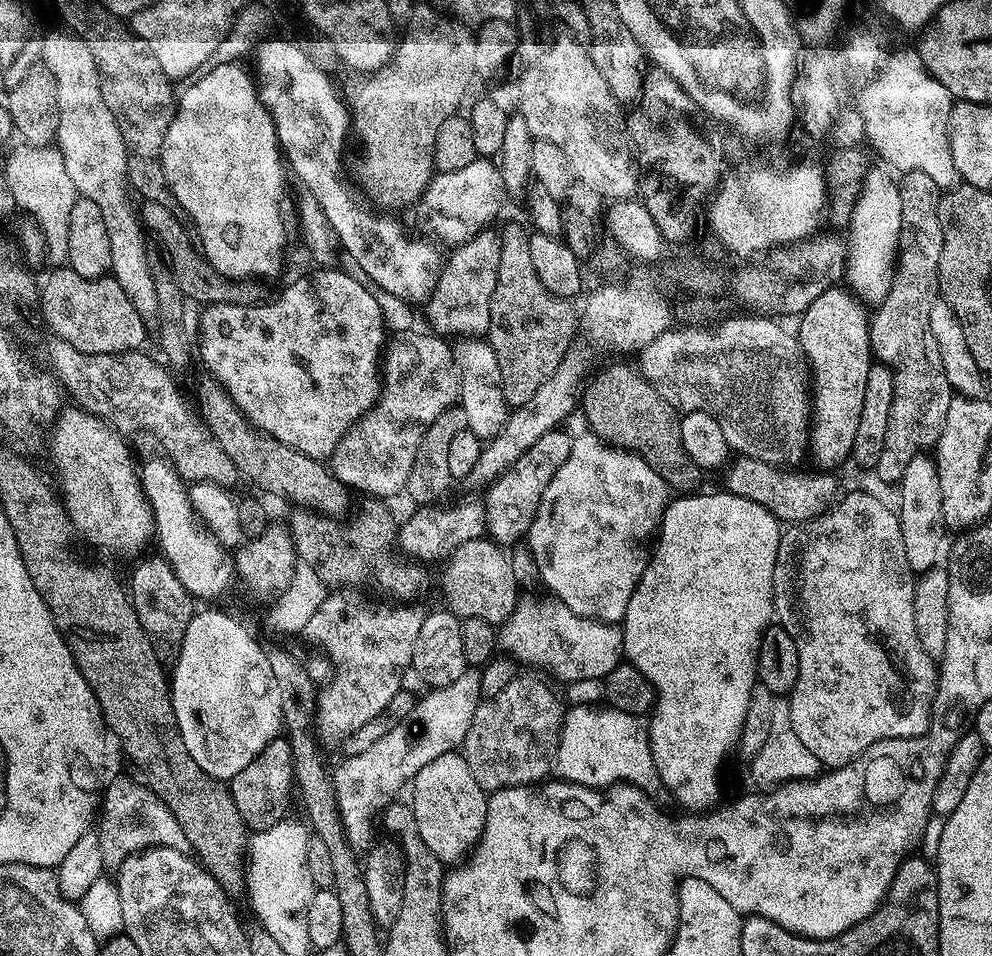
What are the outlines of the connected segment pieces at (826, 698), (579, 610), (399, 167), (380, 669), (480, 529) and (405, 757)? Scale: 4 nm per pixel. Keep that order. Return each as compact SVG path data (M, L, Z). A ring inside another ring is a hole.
M852 492L849 496L841 495L828 511L805 524L794 524L783 529L778 558L774 562L774 578L772 579L772 606L779 627L794 638L794 646L798 646L798 682L792 687L787 697L790 710L790 722L794 726L794 734L806 745L806 750L818 758L825 769L844 768L852 760L857 760L867 748L883 740L898 740L925 736L932 718L932 702L938 695L937 661L922 650L922 642L918 642L918 629L914 626L914 598L916 597L917 577L910 570L910 562L906 562L906 546L902 546L902 530L900 518L892 512L876 496L868 492Z
M584 430L581 436L573 435L570 458L562 464L562 470L558 470L550 486L546 486L546 494L526 537L541 582L573 615L601 625L619 625L646 570L650 541L657 535L669 503L668 483L640 456L605 444L591 430Z
M413 3L414 16L407 28L403 29L402 35L399 37L396 55L391 64L380 71L373 73L367 77L368 80L356 93L353 94L352 100L350 96L350 115L354 125L354 132L360 135L361 140L368 144L366 152L368 154L368 172L372 175L372 180L376 183L376 196L381 200L383 207L388 210L396 210L392 208L404 208L407 204L415 205L423 196L424 191L428 188L428 183L432 181L434 169L434 142L438 138L438 130L442 130L442 122L446 122L446 118L457 115L461 111L460 103L468 96L468 91L472 88L472 83L478 80L478 73L474 70L474 46L476 45L476 37L473 29L467 23L461 22L459 19L453 18L451 15L445 14L439 7L431 8L428 4Z
M349 586L347 588L341 588L339 590L332 590L327 593L325 601L319 606L318 610L315 611L314 615L311 616L310 622L308 622L303 630L303 639L306 638L312 644L317 644L321 648L323 655L326 657L328 664L330 665L331 671L334 675L331 677L332 685L328 689L323 689L323 692L318 698L318 707L316 710L316 727L318 729L318 736L325 745L336 744L347 741L349 737L355 735L358 730L366 728L368 724L379 721L384 711L392 704L392 699L400 692L400 687L404 684L404 675L409 675L412 666L412 655L414 654L414 646L418 642L418 634L422 630L422 624L424 622L425 613L419 612L418 609L412 608L411 603L408 602L390 602L392 604L379 604L376 600L367 600L366 597L360 593L361 589L356 586Z
M483 499L460 500L457 504L437 502L417 507L416 513L398 528L398 544L413 561L440 560L452 555L456 548L474 539L485 538L488 531Z
M466 670L458 682L446 688L437 688L427 693L408 712L408 717L401 724L389 727L382 738L372 745L349 755L349 760L334 768L332 781L338 798L338 810L342 818L342 826L346 830L346 838L352 843L353 848L364 850L369 847L372 838L372 815L381 813L389 804L393 803L396 791L407 785L422 770L422 766L430 766L434 758L442 758L442 754L456 752L466 738L466 730L470 730L470 722L476 713L476 705L481 699L480 678L475 671Z

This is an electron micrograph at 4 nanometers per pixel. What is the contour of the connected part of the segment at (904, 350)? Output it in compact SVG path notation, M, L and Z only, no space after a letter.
M919 174L913 175L909 180L912 181L908 185L905 183L900 189L902 230L900 231L900 251L896 258L896 276L892 280L886 298L871 313L869 325L873 357L879 363L885 364L896 375L888 442L884 445L882 458L878 458L874 469L874 475L882 483L892 484L892 486L899 485L914 457L935 449L942 438L942 426L946 426L946 414L954 398L950 382L946 382L946 374L942 370L942 354L938 354L938 342L934 342L934 334L930 330L930 310L934 310L934 302L940 295L938 266L942 258L942 226L938 222L938 206L942 192L932 181L925 180Z

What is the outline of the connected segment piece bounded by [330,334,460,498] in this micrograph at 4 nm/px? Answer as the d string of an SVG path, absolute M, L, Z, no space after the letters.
M436 334L414 335L405 335L398 339L393 350L391 347L392 358L386 362L382 397L376 407L344 435L330 457L330 471L344 488L357 488L368 498L388 498L384 496L396 496L407 489L418 446L422 446L422 434L434 426L438 414L457 403L460 394L449 341Z

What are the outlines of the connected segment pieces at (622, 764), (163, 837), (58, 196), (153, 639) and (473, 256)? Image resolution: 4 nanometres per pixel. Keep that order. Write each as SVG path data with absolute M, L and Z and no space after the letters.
M576 706L563 715L554 770L565 783L603 790L620 783L631 784L649 796L663 789L657 764L653 760L650 726L643 716L626 714L613 708Z
M117 778L105 790L98 813L98 831L105 865L112 870L119 869L122 861L146 848L173 848L188 852L186 834L182 834L182 826L178 826L168 807L153 795L150 788L124 779Z
M24 146L21 149L6 170L9 189L17 209L32 216L33 222L40 227L40 232L44 235L44 248L53 260L52 264L63 265L68 258L70 210L74 210L74 202L78 199L76 187L74 182L70 182L70 174L66 174L66 162L62 162L59 148Z
M160 554L148 556L145 560L140 560L136 564L136 569L132 572L132 588L130 586L130 595L132 605L138 614L138 622L142 622L142 626L146 630L146 634L150 638L150 642L154 646L154 654L165 666L175 665L178 654L182 650L182 642L186 634L186 626L192 621L194 615L194 599L186 588L182 586L182 582L178 580L178 575L168 564L168 561Z
M492 226L483 228L474 238L459 245L449 260L447 257L436 290L427 305L433 333L448 338L480 338L487 333L490 326L490 302L498 282L498 262L502 259L502 236L494 229Z

